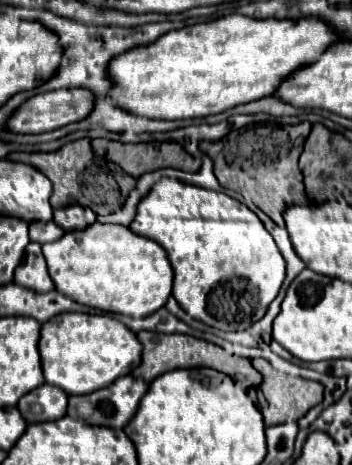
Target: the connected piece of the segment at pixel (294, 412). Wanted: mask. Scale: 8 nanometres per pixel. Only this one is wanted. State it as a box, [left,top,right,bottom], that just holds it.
[252,359,324,427]

